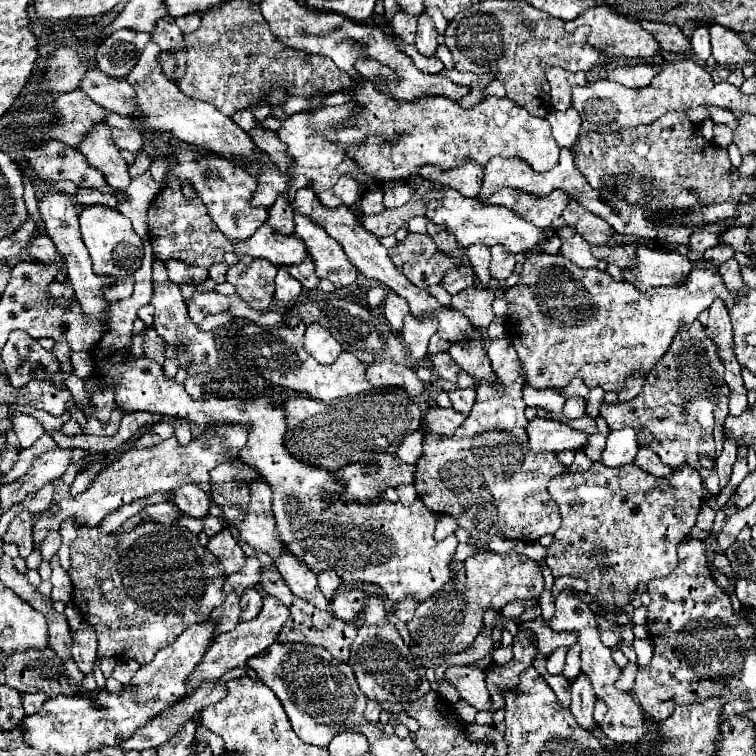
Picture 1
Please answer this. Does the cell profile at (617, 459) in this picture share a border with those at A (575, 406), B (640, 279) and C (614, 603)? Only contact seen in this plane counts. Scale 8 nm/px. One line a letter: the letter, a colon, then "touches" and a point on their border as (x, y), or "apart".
A: apart
B: apart
C: touches (615, 466)

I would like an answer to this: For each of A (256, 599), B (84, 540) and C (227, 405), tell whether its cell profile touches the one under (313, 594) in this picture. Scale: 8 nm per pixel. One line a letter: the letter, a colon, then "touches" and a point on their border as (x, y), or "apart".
A: apart
B: apart
C: touches (301, 561)

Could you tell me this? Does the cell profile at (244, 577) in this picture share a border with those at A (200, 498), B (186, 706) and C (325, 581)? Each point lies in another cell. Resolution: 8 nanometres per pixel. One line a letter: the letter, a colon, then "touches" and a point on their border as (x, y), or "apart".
A: apart
B: apart
C: apart

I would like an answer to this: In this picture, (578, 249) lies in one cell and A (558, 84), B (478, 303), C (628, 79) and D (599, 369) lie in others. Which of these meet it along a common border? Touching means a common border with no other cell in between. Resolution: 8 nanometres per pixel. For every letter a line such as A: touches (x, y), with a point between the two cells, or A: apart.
A: apart
B: apart
C: apart
D: touches (574, 263)

